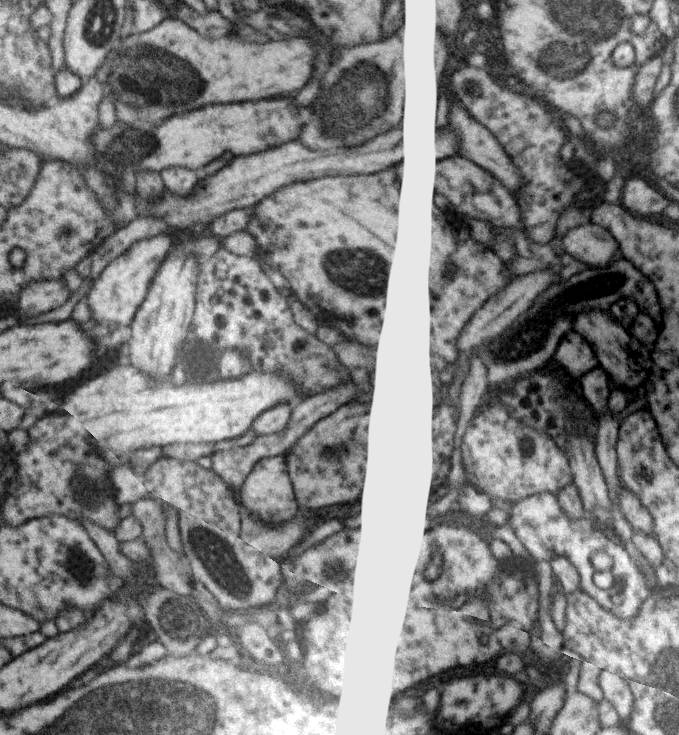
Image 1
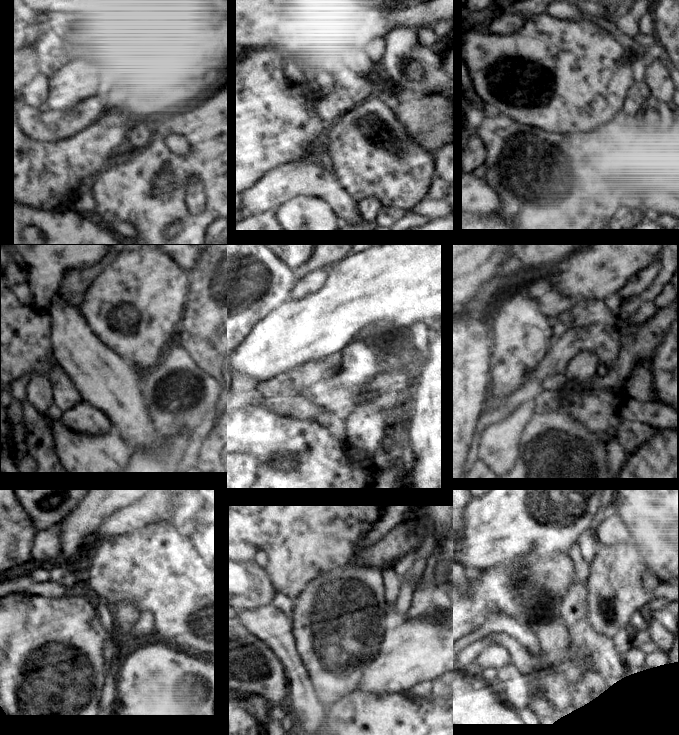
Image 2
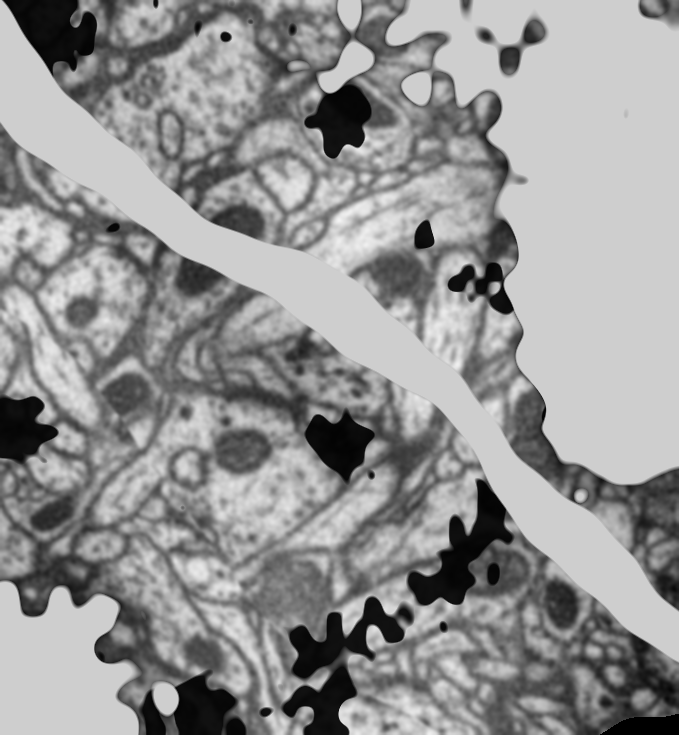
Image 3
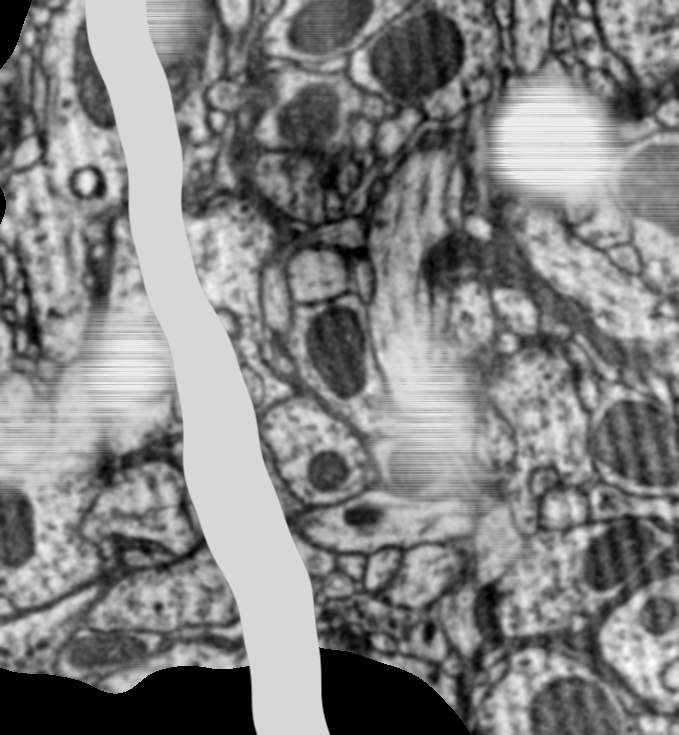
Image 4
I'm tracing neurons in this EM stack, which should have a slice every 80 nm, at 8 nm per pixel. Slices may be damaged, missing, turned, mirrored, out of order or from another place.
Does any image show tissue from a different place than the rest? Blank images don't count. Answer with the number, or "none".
none

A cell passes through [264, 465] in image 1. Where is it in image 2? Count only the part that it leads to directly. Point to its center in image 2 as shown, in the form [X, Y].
[309, 221]

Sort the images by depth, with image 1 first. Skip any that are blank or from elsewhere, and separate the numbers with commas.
1, 3, 2, 4

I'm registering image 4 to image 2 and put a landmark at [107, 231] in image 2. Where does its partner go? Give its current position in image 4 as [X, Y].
[146, 454]

